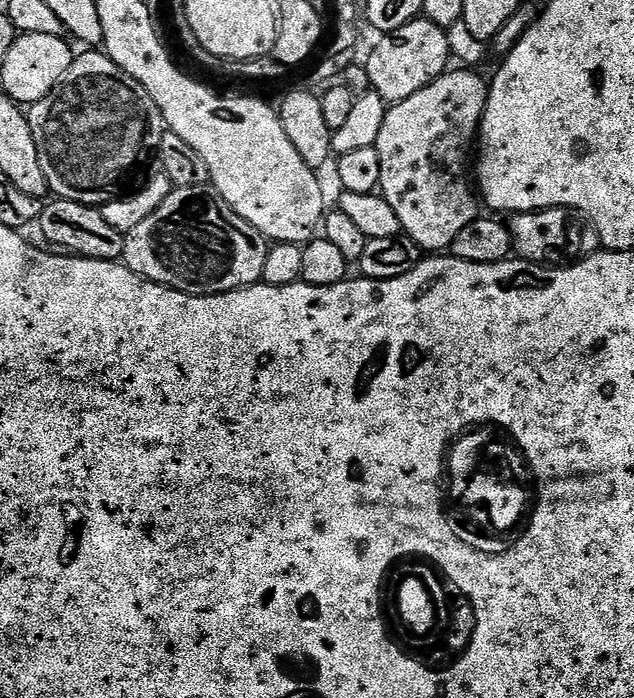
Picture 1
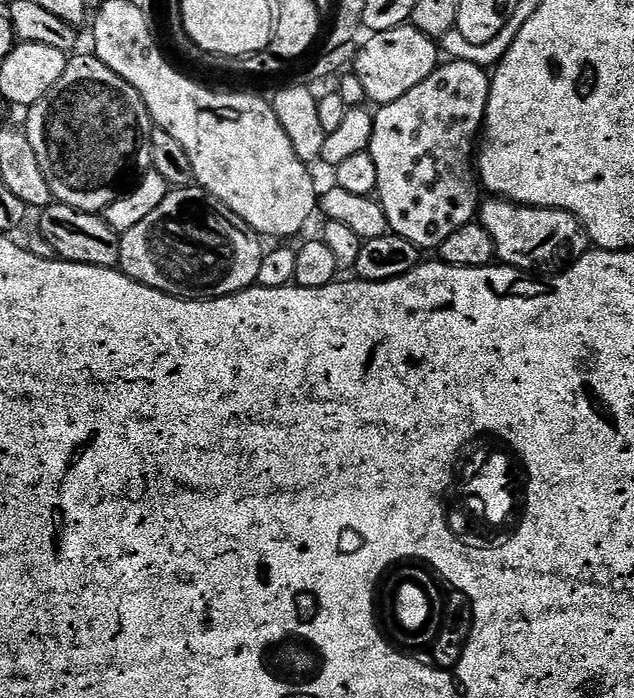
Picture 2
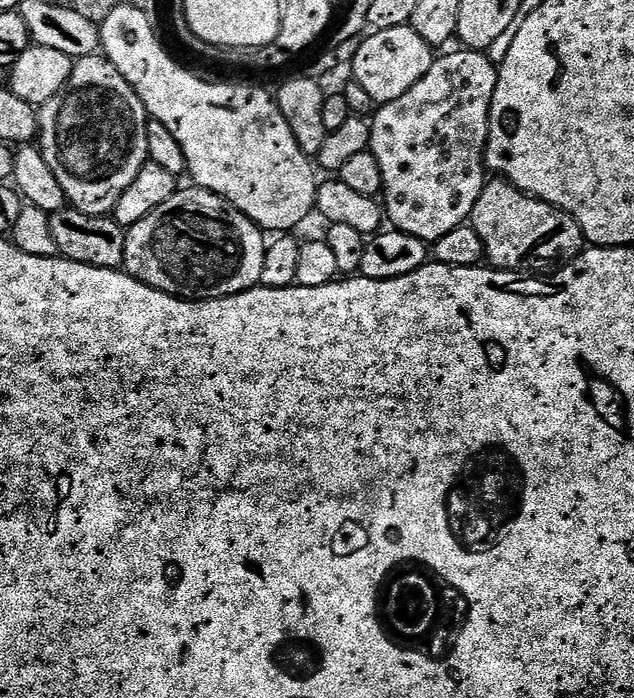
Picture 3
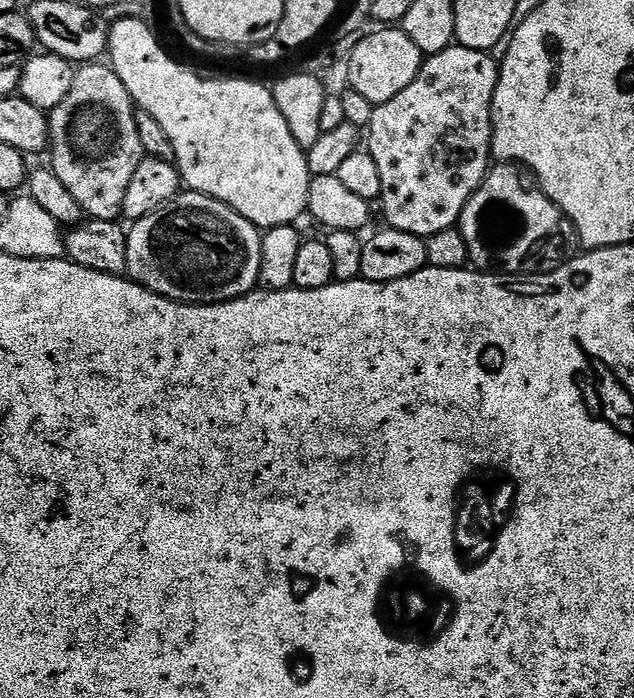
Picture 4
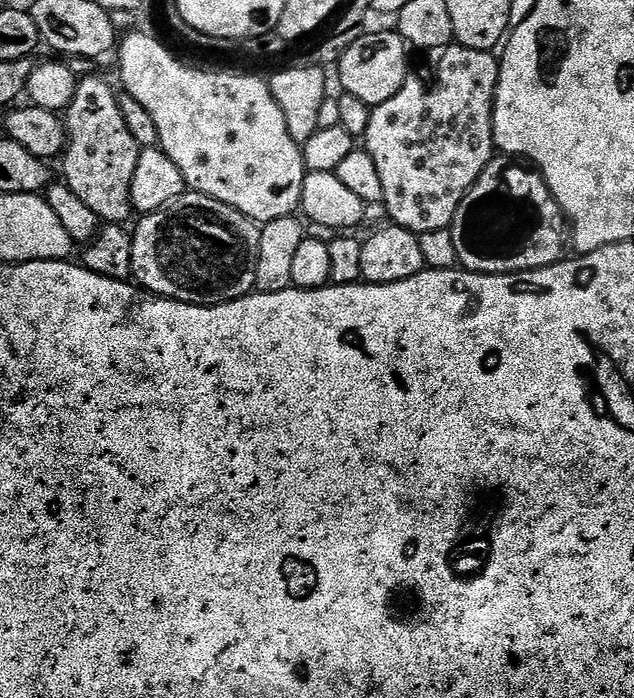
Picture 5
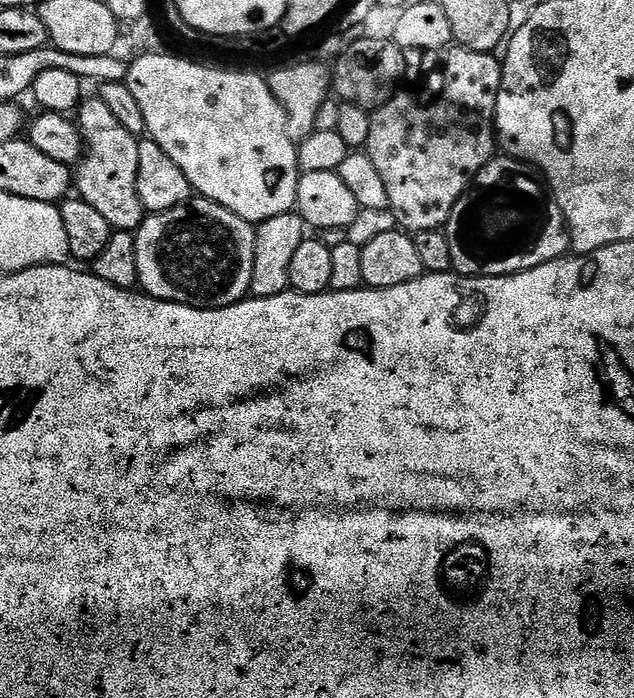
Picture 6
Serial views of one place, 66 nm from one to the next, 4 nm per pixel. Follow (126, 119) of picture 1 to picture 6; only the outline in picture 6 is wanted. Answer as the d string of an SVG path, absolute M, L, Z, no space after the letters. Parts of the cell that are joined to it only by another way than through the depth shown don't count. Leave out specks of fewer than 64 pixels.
M99 98L85 99L78 109L80 133L84 136L86 151L79 164L74 168L74 188L79 199L90 202L106 222L117 232L135 233L146 215L142 206L142 198L138 196L138 146L140 140L126 126L118 126L118 118Z

